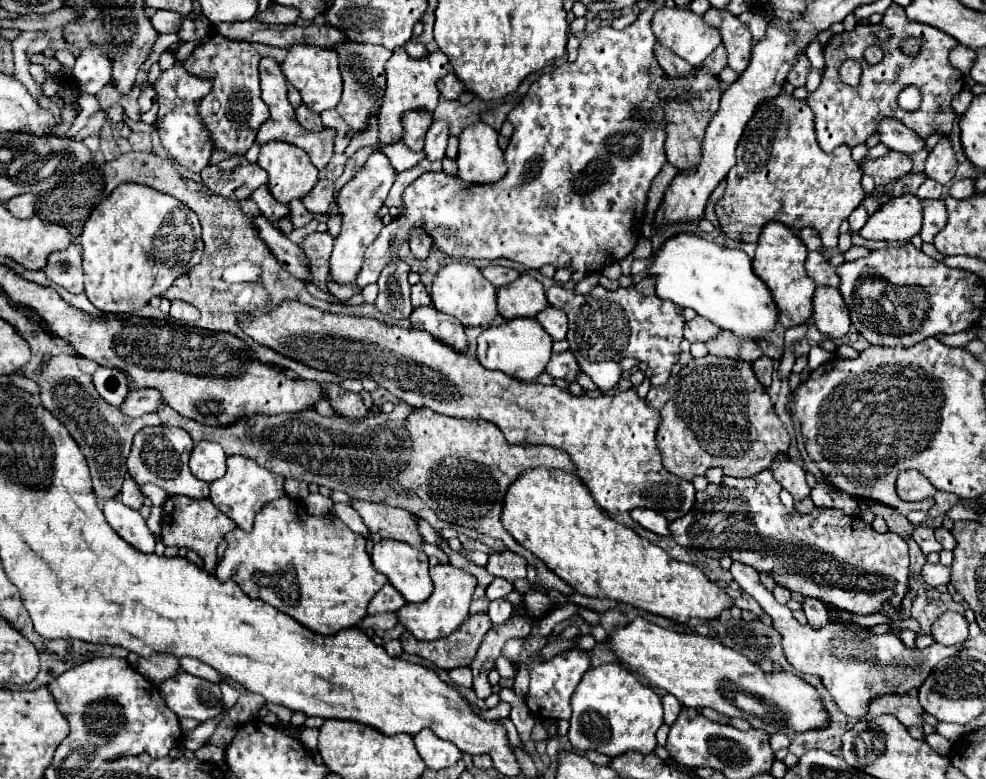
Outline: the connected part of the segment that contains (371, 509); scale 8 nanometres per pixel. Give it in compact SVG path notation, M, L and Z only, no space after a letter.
M352 501L352 507L372 533L380 533L384 539L404 541L416 549L424 547L424 539L418 533L418 517L414 513L368 501Z

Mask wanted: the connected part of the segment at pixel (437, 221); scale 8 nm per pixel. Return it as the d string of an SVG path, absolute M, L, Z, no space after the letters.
M648 9L644 13L638 15L638 19L628 25L622 31L616 31L614 27L598 27L594 33L586 35L580 41L580 49L578 49L578 59L574 63L564 63L562 67L558 67L554 73L546 73L542 75L538 81L534 81L528 89L528 93L524 95L524 99L508 113L508 121L514 127L514 133L510 137L510 143L504 151L504 161L508 167L508 173L498 179L494 185L476 185L476 183L466 183L462 181L458 175L448 175L444 171L430 171L420 175L414 183L410 183L404 193L402 193L402 209L404 213L396 219L392 219L392 223L384 225L380 235L376 237L376 241L368 247L366 257L364 257L364 265L362 271L358 273L358 285L366 287L370 283L376 283L380 277L380 271L394 263L398 259L398 249L402 247L402 243L406 243L412 235L412 229L420 229L424 231L436 245L436 249L440 249L442 253L446 253L448 257L454 259L510 259L510 261L518 261L530 269L540 269L542 265L554 265L556 269L560 267L570 267L572 269L572 281L578 283L580 279L584 279L588 273L600 271L612 263L622 261L624 257L628 257L632 253L632 249L638 243L638 227L640 227L640 219L644 215L644 207L648 201L648 191L650 185L654 181L654 177L660 173L660 169L666 165L666 149L664 149L664 141L666 141L666 121L664 121L664 107L662 107L662 97L660 93L664 91L666 81L666 73L664 69L658 65L656 55L654 55L654 35L650 29L650 19L652 19L654 11Z

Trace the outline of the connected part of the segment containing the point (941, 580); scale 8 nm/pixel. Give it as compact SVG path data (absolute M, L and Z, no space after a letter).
M926 563L922 569L922 577L930 587L938 587L938 585L948 585L950 583L950 567L944 567L940 563L930 565Z

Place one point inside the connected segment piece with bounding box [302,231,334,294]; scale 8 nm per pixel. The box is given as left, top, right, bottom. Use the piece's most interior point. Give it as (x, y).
(317, 246)

